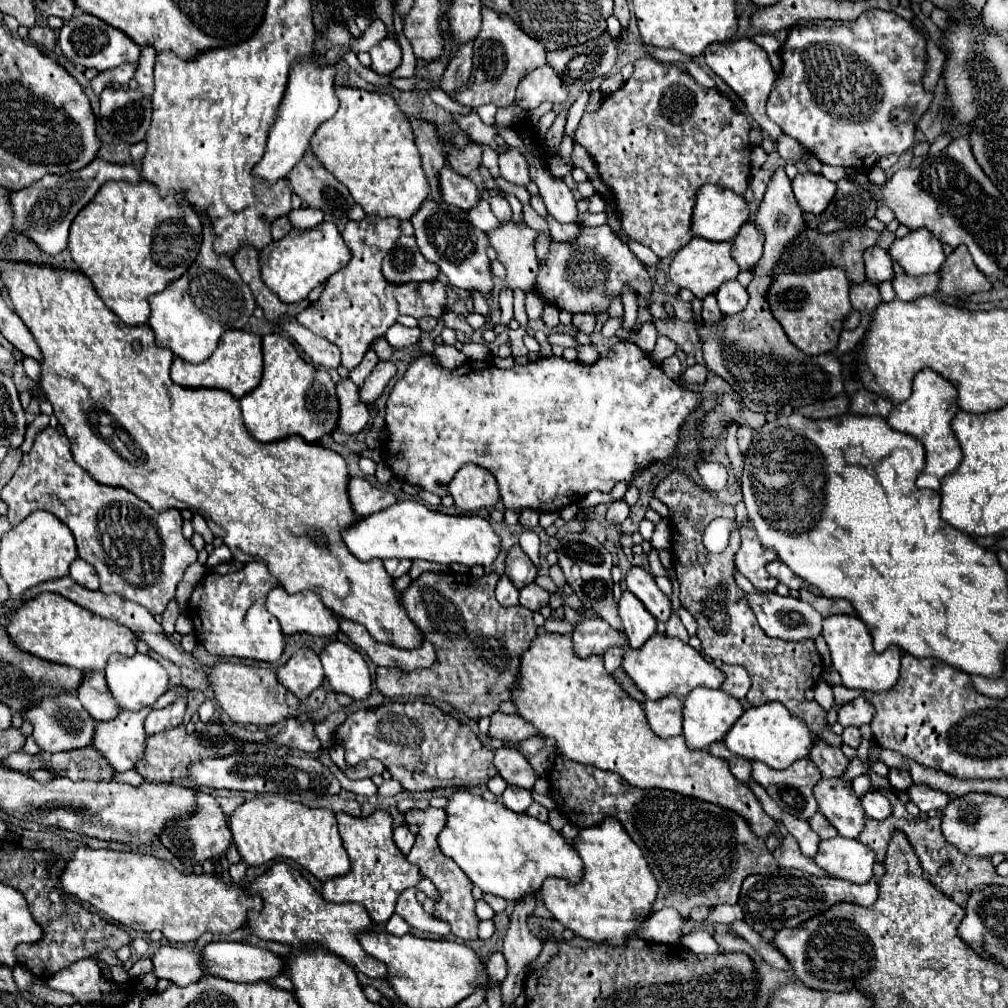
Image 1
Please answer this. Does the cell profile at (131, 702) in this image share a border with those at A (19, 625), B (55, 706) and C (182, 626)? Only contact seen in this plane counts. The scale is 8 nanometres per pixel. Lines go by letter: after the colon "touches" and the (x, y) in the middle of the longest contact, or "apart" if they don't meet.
A: touches (118, 653)
B: apart
C: apart

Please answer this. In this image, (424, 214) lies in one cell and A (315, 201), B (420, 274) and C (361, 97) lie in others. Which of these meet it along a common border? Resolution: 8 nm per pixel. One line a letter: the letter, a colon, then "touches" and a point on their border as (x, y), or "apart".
A: apart
B: touches (424, 256)
C: touches (419, 207)

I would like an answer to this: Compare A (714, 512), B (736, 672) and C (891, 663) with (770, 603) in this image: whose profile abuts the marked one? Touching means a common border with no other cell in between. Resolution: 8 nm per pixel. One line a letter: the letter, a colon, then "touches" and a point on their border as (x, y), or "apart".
A: touches (764, 630)
B: apart
C: touches (821, 626)

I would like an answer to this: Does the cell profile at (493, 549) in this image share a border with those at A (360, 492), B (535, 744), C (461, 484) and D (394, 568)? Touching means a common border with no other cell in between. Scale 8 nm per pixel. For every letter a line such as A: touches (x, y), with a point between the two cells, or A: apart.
A: touches (378, 511)
B: apart
C: touches (473, 512)
D: touches (397, 558)

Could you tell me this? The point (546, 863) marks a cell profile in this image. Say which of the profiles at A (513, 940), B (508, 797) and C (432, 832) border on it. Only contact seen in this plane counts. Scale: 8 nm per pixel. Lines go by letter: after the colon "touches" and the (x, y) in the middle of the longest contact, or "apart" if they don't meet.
A: touches (526, 896)
B: touches (511, 809)
C: touches (456, 865)

